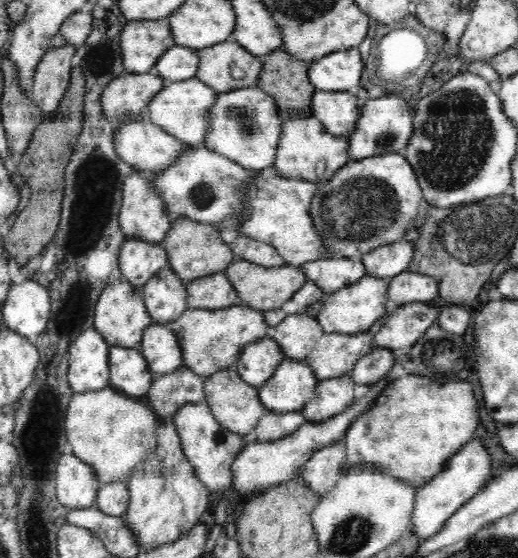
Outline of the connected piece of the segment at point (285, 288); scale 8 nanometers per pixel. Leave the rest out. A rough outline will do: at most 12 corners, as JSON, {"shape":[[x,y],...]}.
{"shape":[[238,258],[225,275],[243,305],[281,308],[306,281],[299,268]]}

